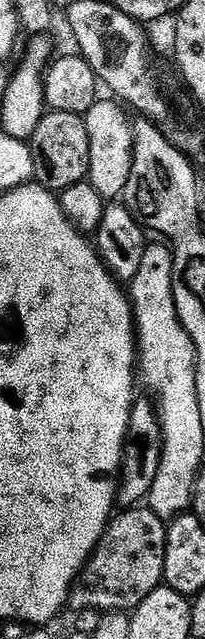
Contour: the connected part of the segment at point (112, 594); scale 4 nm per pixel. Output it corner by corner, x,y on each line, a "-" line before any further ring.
147,506
121,511
109,521
96,551
76,577
68,593
67,607
73,610
99,609
101,613
134,610
153,590
165,583
165,529
165,520

